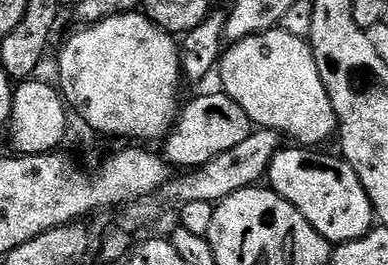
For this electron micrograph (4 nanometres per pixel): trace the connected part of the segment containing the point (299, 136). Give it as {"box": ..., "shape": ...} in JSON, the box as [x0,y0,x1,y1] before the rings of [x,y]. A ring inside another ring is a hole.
{"box":[219,29,338,148],"shape":[[[283,29],[269,30],[266,34],[251,36],[232,43],[222,53],[219,63],[219,75],[224,93],[247,112],[254,127],[263,130],[276,130],[282,136],[294,138],[294,143],[305,148],[317,148],[329,137],[338,133],[337,117],[331,108],[331,100],[327,96],[327,88],[323,88],[323,80],[319,76],[319,68],[315,64],[315,56],[308,41],[299,36],[291,36],[291,32]]]}

